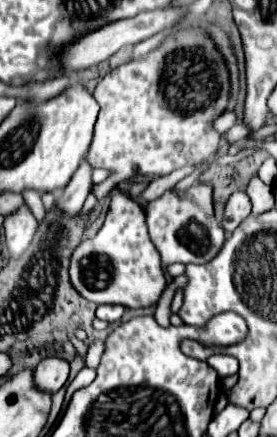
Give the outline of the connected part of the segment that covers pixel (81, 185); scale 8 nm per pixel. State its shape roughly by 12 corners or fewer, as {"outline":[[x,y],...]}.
{"outline":[[79,165],[57,205],[67,215],[81,211],[91,187],[93,167]]}

